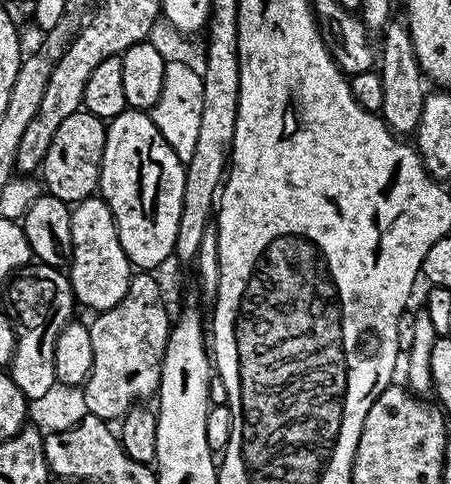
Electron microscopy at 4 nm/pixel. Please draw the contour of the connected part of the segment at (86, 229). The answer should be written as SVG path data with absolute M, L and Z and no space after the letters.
M96 194L86 196L71 208L71 225L73 226L73 254L69 265L69 279L71 289L76 301L87 308L92 308L92 313L98 314L117 306L121 298L125 298L125 290L129 290L129 282L133 275L133 265L121 246L121 238L117 234L117 226L109 206L102 196Z

